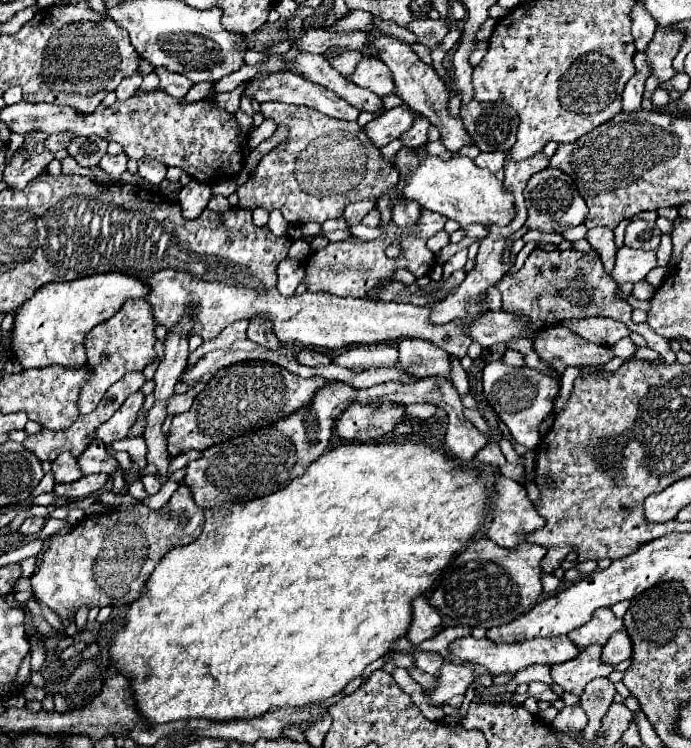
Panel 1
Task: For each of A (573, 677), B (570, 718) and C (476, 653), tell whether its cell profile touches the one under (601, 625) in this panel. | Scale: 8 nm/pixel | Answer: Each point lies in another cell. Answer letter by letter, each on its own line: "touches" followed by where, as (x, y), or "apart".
A: touches (592, 645)
B: apart
C: touches (573, 642)

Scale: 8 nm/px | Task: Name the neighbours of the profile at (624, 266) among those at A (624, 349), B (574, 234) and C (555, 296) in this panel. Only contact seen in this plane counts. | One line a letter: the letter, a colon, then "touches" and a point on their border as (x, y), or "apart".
A: apart
B: apart
C: touches (613, 278)

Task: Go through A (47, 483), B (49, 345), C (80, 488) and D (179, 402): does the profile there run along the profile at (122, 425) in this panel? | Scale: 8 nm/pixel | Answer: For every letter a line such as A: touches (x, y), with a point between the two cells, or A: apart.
A: apart
B: apart
C: apart
D: apart

